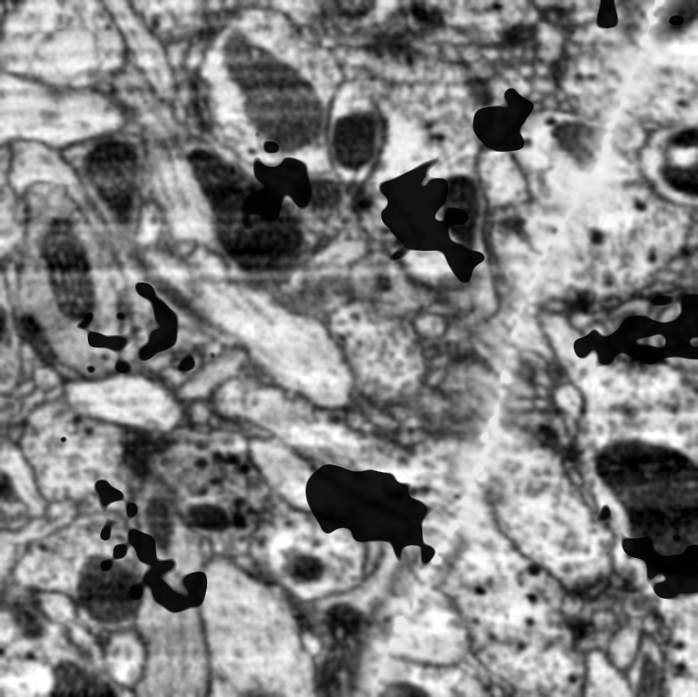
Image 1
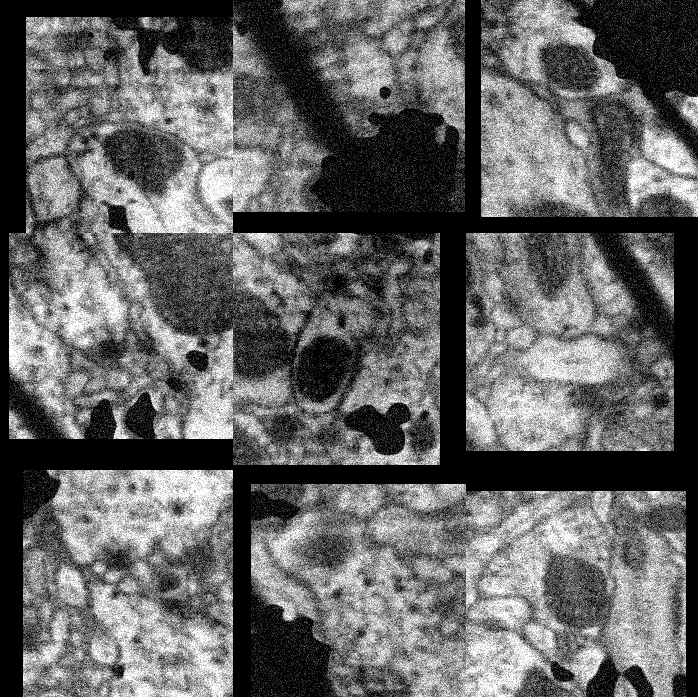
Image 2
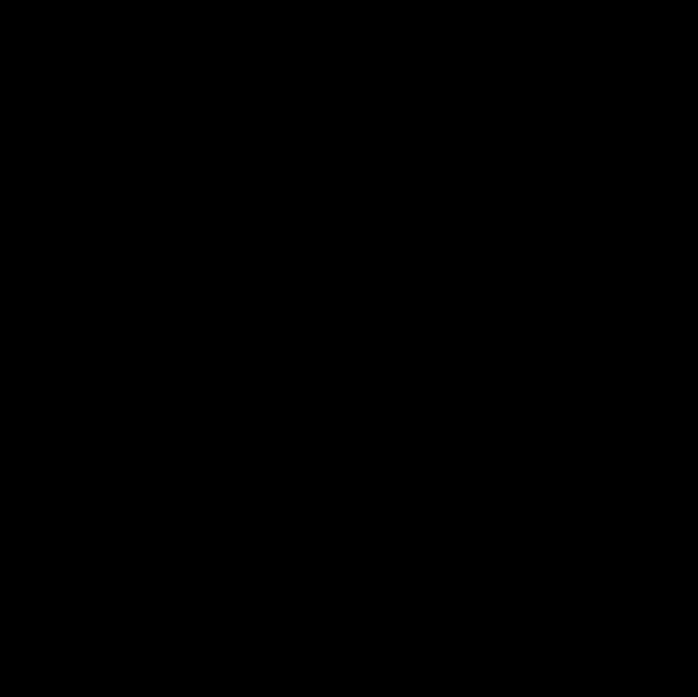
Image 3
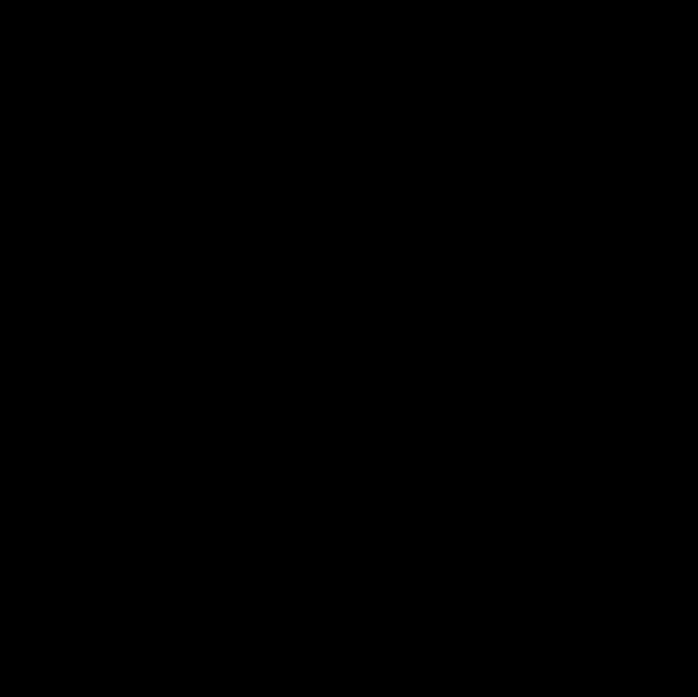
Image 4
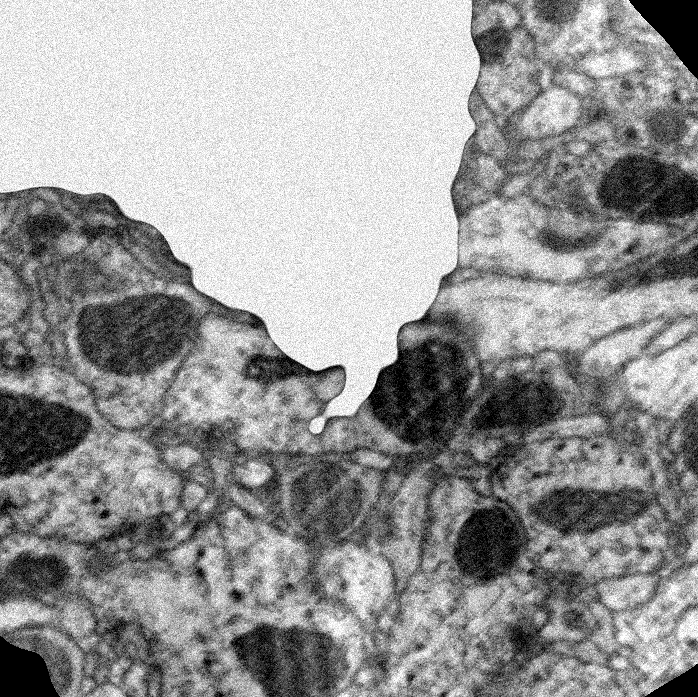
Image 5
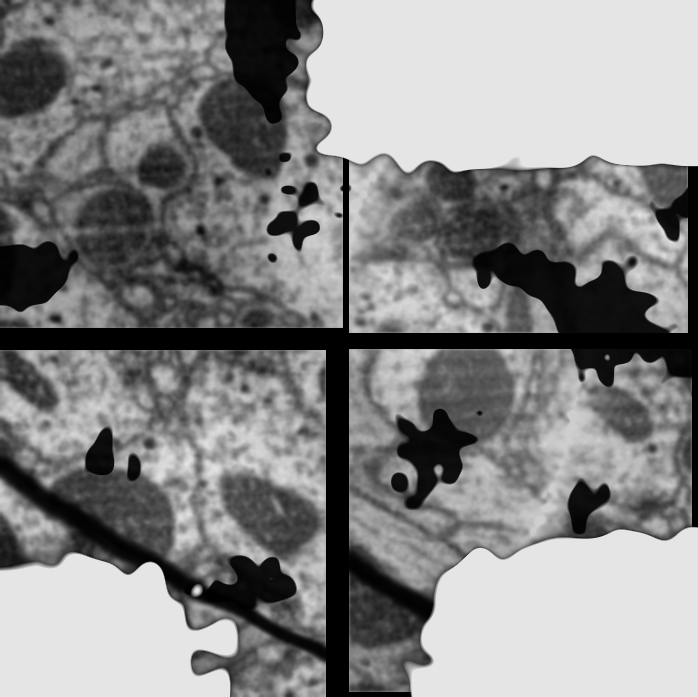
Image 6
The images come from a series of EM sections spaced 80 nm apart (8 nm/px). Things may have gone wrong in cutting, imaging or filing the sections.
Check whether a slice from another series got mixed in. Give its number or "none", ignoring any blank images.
none

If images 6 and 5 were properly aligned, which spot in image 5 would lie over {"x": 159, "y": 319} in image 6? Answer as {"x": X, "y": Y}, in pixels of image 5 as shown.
{"x": 230, "y": 469}

